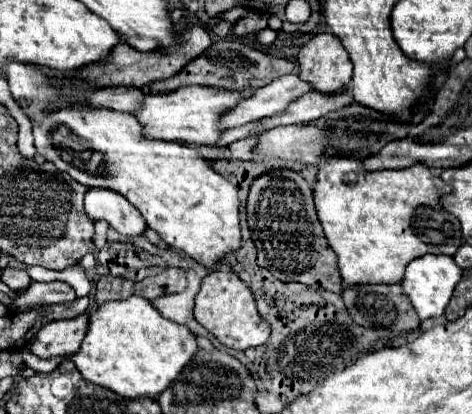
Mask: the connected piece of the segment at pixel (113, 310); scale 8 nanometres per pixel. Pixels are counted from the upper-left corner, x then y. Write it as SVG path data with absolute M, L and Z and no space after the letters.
M141 296L107 302L89 310L87 334L75 354L39 360L29 350L21 350L25 364L37 372L53 372L63 360L71 360L87 382L105 386L123 398L157 398L183 366L189 364L195 352L197 342L189 328L163 318L151 302Z

